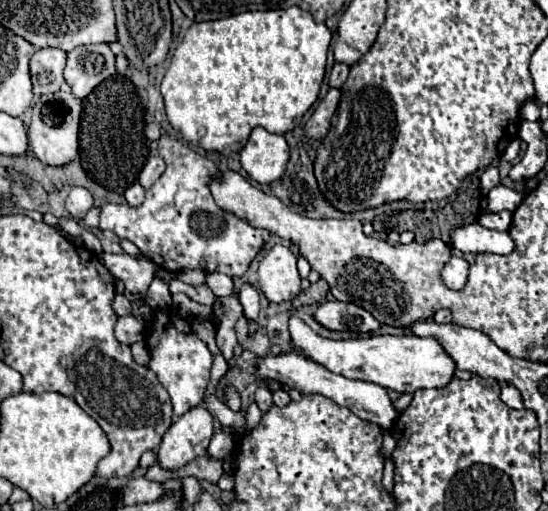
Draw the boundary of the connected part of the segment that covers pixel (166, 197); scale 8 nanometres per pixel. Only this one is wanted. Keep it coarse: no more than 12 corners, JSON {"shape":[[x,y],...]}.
{"shape":[[167,135],[143,205],[99,229],[165,271],[243,277],[265,229],[223,211],[211,159]]}

